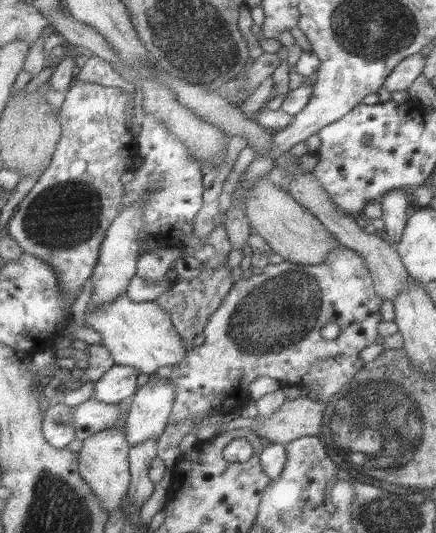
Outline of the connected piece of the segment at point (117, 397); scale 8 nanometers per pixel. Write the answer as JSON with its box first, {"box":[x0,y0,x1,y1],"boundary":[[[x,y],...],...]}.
{"box":[96,364,143,405],"boundary":[[[117,364],[97,383],[96,400],[111,405],[119,405],[139,392],[139,376],[143,370]]]}

